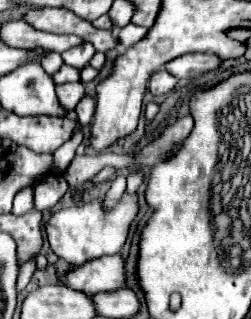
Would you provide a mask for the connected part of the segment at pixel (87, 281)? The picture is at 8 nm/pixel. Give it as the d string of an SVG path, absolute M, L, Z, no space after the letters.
M120 254L102 256L86 262L64 276L64 284L94 296L106 290L118 290L126 284L126 260Z

